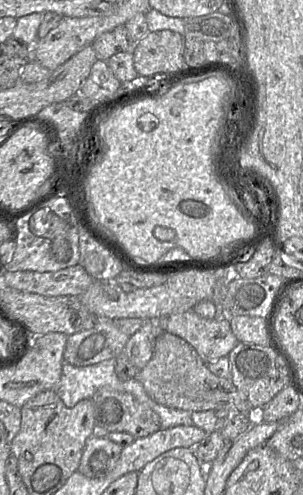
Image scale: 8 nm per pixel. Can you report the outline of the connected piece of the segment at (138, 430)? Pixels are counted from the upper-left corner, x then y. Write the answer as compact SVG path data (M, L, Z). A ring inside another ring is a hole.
M101 387L93 394L91 401L95 425L108 432L126 432L136 439L161 429L158 414L130 393Z

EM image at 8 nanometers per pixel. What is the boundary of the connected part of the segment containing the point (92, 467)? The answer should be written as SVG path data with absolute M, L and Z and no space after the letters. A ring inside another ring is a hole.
M89 436L84 445L77 471L87 478L103 478L116 465L123 447L107 437Z

